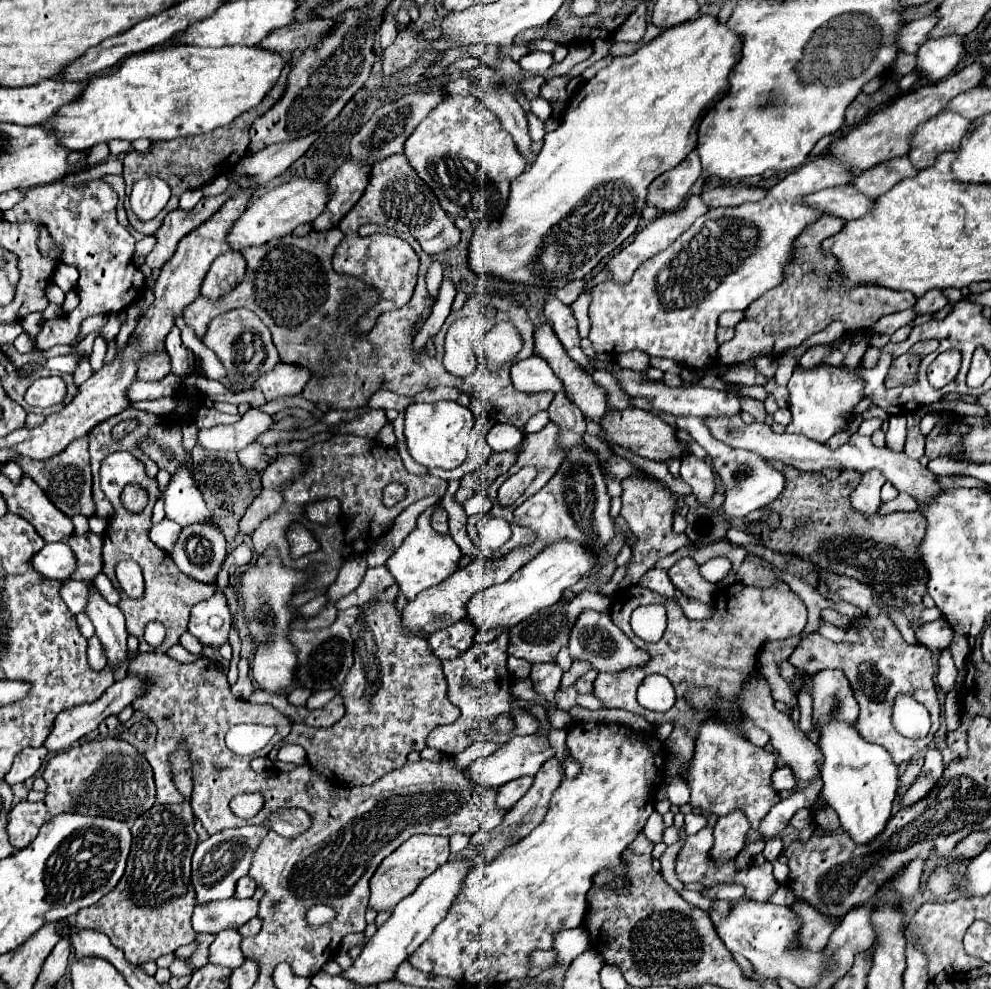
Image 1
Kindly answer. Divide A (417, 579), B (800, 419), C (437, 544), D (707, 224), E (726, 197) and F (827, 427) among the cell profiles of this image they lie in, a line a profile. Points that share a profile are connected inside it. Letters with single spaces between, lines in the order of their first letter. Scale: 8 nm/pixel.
A C
B F
D
E

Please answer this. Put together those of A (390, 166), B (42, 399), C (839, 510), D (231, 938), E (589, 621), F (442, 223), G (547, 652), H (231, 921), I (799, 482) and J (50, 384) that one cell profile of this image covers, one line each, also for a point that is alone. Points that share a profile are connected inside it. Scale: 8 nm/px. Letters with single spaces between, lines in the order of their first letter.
A F
B J
C I
D
E
G
H

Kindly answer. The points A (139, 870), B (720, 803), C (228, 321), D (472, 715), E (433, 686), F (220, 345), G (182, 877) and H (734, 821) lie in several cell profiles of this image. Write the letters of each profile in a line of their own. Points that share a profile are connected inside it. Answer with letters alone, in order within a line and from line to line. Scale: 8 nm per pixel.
A G
B
C F
D
E
H

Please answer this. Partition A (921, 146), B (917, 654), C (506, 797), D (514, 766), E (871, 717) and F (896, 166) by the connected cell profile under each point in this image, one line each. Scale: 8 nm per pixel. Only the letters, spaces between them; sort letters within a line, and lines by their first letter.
A
B E
C
D
F

